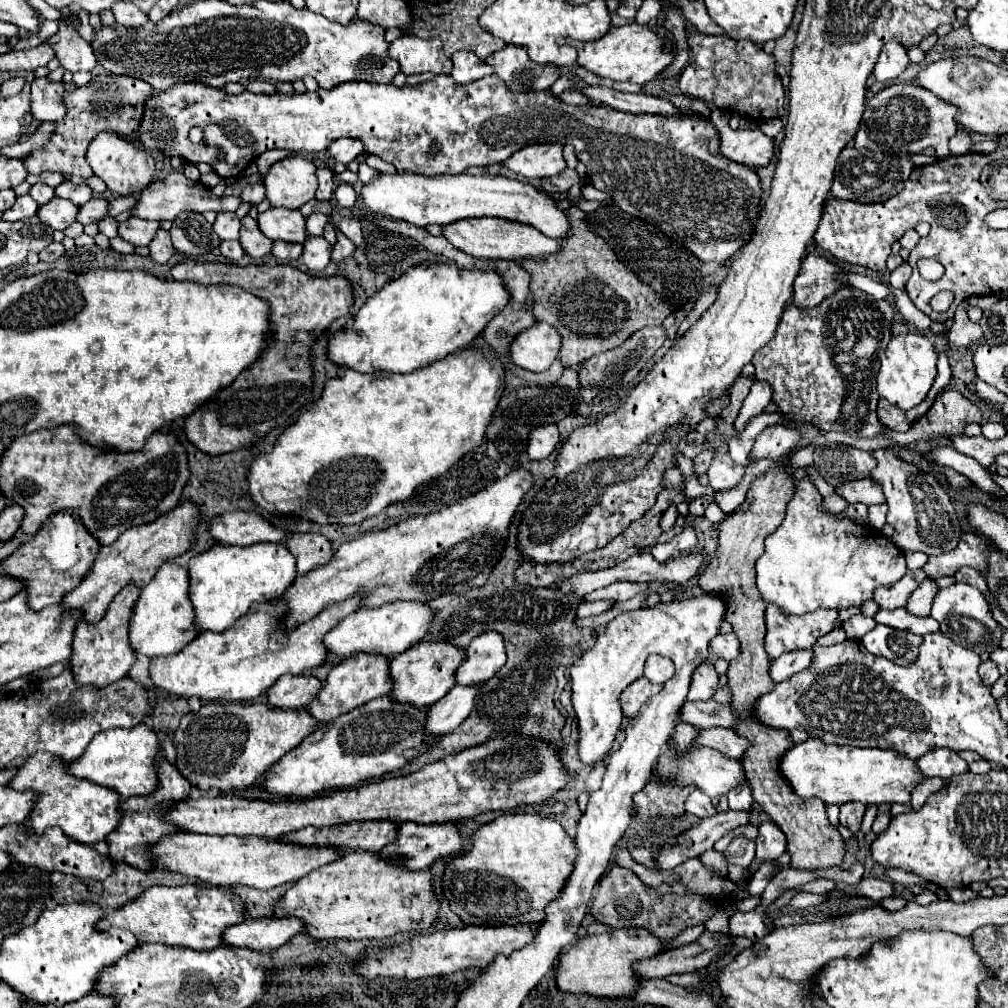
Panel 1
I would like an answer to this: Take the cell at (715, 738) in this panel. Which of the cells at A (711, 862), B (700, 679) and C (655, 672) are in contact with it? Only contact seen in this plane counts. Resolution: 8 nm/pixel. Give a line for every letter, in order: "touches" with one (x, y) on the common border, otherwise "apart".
A: apart
B: apart
C: apart

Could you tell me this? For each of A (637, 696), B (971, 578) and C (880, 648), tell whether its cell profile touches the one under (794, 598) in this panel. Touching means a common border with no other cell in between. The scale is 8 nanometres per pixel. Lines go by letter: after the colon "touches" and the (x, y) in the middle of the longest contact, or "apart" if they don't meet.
A: apart
B: apart
C: apart

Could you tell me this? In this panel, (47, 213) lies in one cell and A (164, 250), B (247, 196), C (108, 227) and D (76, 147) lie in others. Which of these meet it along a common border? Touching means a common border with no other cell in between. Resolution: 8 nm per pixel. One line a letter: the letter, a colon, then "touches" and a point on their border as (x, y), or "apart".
A: apart
B: apart
C: apart
D: apart

